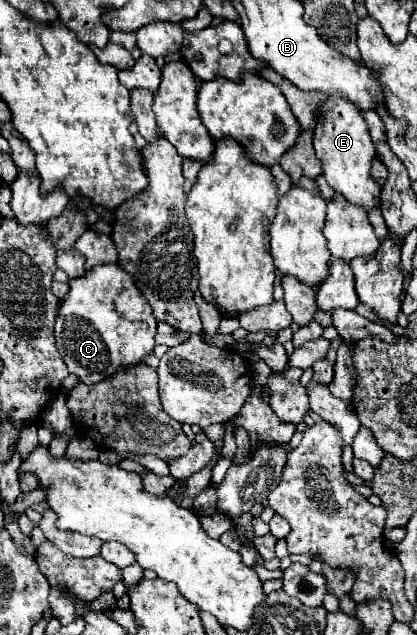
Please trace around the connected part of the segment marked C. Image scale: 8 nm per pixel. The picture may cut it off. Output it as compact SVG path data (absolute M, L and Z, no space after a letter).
M97 266L97 270L85 272L85 278L77 278L69 286L71 290L57 312L55 340L69 372L83 384L97 384L119 368L143 362L153 352L157 320L131 274L125 274L121 266Z

